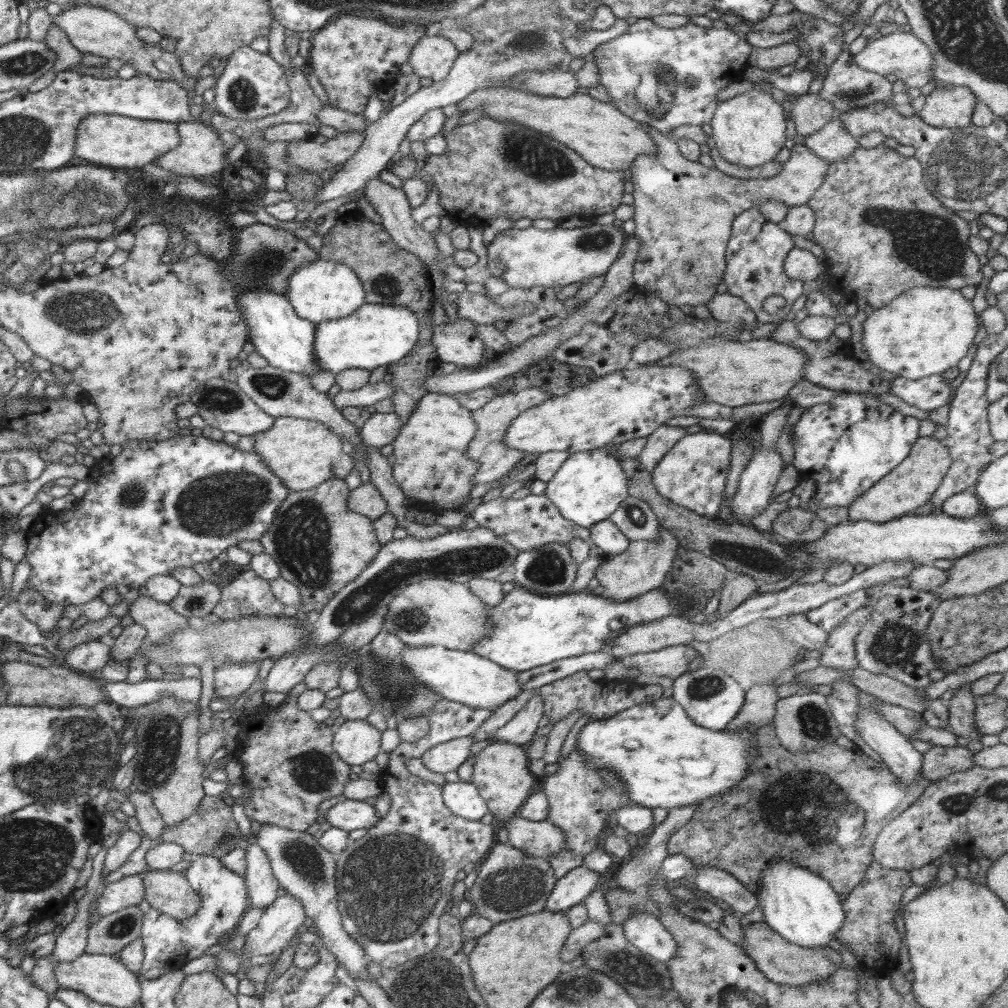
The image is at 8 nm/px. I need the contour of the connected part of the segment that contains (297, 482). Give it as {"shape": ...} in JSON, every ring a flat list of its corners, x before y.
{"shape":[[279,416,270,430,254,434,254,438,254,451,290,491,311,490,332,477,344,481,355,465,352,456,342,451,340,436,316,420]]}

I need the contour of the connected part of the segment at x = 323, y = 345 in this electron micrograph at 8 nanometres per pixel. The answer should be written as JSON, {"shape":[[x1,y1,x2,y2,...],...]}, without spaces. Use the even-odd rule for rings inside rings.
{"shape":[[364,303,346,318,316,323,315,354,322,370,332,374,348,369,372,371,404,359,420,336,418,317,408,307]]}

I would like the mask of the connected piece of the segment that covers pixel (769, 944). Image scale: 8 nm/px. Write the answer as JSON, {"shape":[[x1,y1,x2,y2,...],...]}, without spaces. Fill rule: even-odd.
{"shape":[[763,920,750,923,743,928,742,948,749,958,756,964,764,976,775,983,790,986,800,986,816,981,824,981,828,976,844,966,838,951,829,946,824,948,800,948,786,938,782,938,775,930,772,930]]}

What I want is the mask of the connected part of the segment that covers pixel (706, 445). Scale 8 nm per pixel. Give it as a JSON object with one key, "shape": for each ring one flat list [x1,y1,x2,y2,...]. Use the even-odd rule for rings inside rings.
{"shape":[[711,431,685,434,664,454,651,473,657,493,700,516,715,519,723,514,723,493,732,454,730,438,730,434]]}

